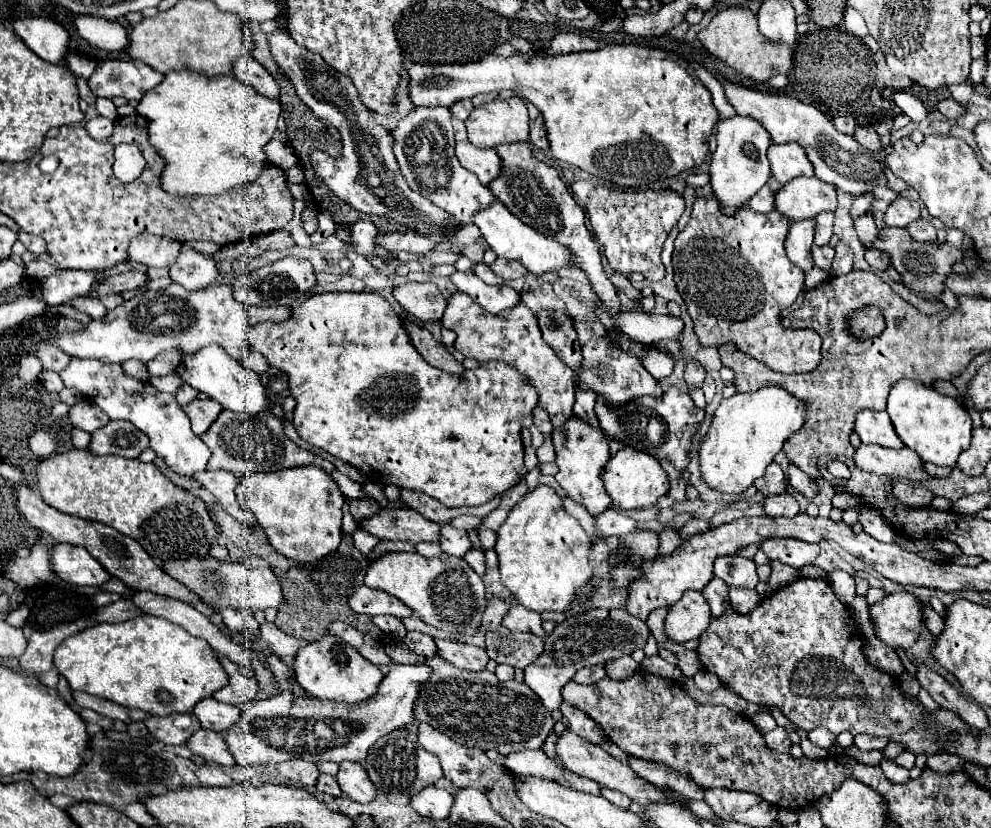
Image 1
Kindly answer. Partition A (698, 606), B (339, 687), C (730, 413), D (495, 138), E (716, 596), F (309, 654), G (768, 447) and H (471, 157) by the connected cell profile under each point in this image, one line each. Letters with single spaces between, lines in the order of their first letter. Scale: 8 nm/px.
A
B F
C G
D
E
H

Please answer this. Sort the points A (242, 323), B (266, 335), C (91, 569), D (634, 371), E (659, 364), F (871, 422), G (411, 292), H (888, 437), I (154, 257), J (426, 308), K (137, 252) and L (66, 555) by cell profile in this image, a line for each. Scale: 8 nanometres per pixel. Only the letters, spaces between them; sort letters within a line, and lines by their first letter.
A
B
C L
D
E
F H
G J
I K

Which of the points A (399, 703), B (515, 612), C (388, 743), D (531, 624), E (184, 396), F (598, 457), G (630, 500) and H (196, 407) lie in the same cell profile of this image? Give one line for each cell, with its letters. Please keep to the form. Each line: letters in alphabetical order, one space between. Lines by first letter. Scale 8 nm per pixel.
A
B D
C
E
F
G
H

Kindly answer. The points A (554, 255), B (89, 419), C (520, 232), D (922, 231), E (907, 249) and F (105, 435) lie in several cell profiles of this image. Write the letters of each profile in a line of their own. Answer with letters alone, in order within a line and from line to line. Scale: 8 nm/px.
A C
B
D
E
F

